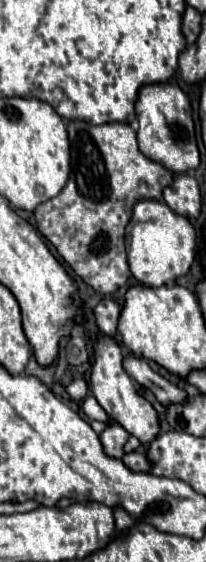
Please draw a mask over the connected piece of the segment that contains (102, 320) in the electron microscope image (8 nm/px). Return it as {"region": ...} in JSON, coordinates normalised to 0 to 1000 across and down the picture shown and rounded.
{"region":[[[495,532],[466,550],[456,550],[456,564],[466,564],[466,582],[495,596],[553,603],[563,610],[583,610],[573,600],[573,568],[583,568],[592,546],[553,536],[553,532]]]}

